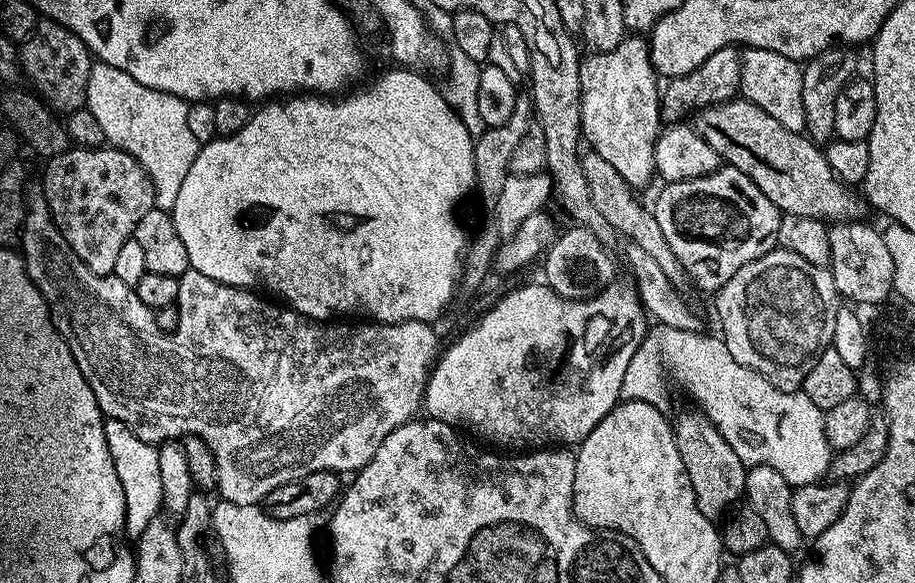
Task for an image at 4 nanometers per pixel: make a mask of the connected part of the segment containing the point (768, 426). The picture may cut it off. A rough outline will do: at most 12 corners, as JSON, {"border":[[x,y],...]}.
{"border":[[656,324],[621,397],[663,405],[660,360],[745,466],[828,476],[825,409]]}

